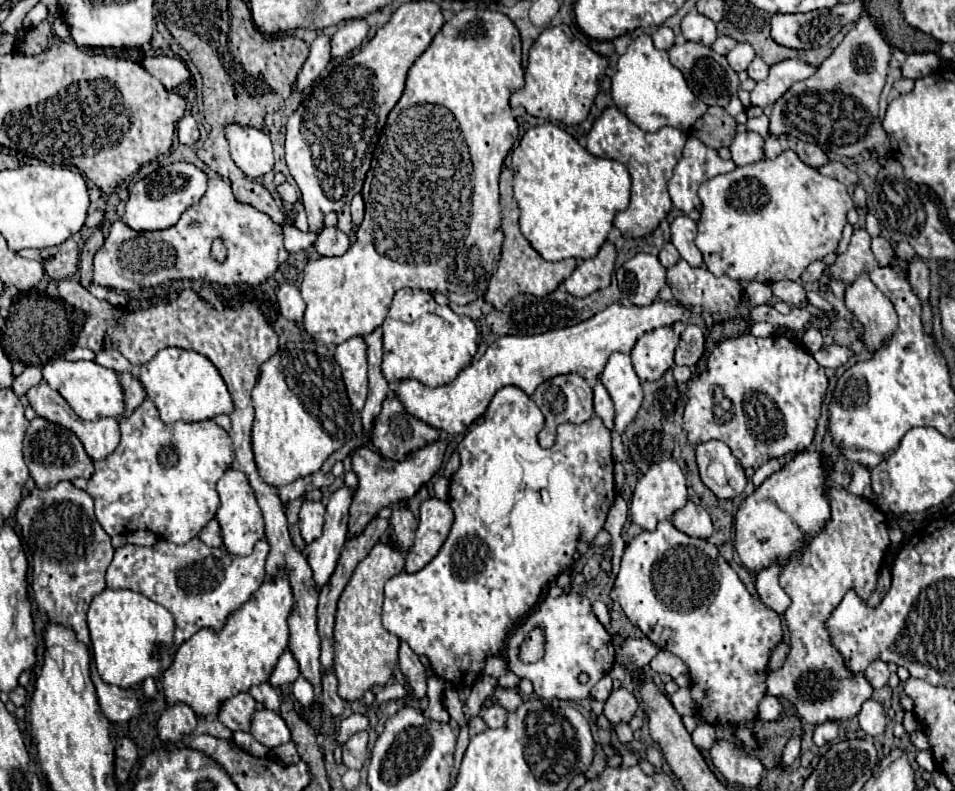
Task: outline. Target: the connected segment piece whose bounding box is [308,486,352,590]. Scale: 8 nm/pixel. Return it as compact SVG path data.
M340 486L326 506L324 530L318 540L308 546L308 564L312 568L312 578L316 590L328 582L336 562L340 558L340 550L346 542L348 534L348 508L352 502L352 492L346 486Z

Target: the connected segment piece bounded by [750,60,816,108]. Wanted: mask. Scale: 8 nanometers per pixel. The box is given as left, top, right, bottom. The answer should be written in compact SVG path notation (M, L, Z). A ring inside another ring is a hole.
M784 60L770 68L770 76L766 82L758 82L754 92L750 92L750 104L752 106L772 106L794 82L806 80L816 72L814 66L800 62L800 60Z

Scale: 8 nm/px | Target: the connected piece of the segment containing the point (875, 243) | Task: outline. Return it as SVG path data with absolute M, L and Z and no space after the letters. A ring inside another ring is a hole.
M878 236L878 238L872 240L872 252L876 254L876 258L878 258L878 262L882 266L888 264L894 258L894 250L892 250L890 242L886 238L882 238L882 236Z

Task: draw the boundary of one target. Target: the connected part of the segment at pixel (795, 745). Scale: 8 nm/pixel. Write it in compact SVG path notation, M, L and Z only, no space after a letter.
M794 736L794 738L790 738L790 740L788 740L786 750L784 750L784 756L782 756L782 760L784 760L784 766L786 766L786 768L790 768L790 766L796 762L798 752L800 752L800 738L798 738L798 736Z

